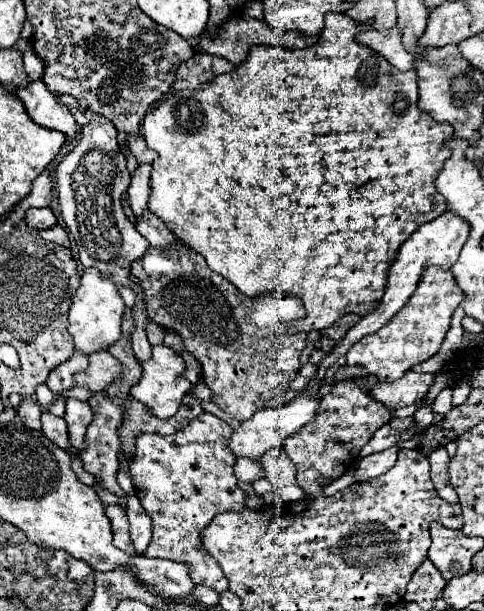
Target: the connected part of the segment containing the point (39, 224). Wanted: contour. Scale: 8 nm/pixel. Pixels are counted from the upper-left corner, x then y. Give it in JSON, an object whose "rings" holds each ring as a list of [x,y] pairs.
{"rings":[[[29,208],[25,214],[25,222],[35,230],[45,230],[55,226],[57,218],[49,208]]]}

